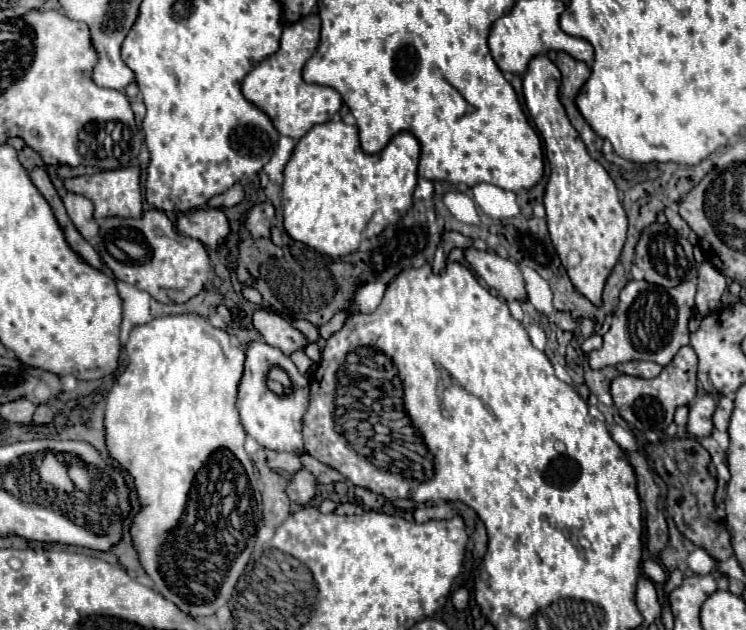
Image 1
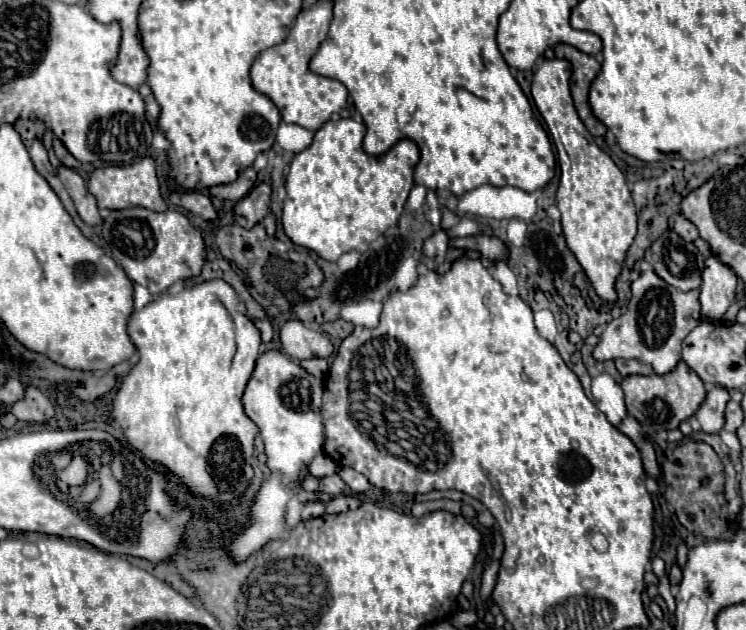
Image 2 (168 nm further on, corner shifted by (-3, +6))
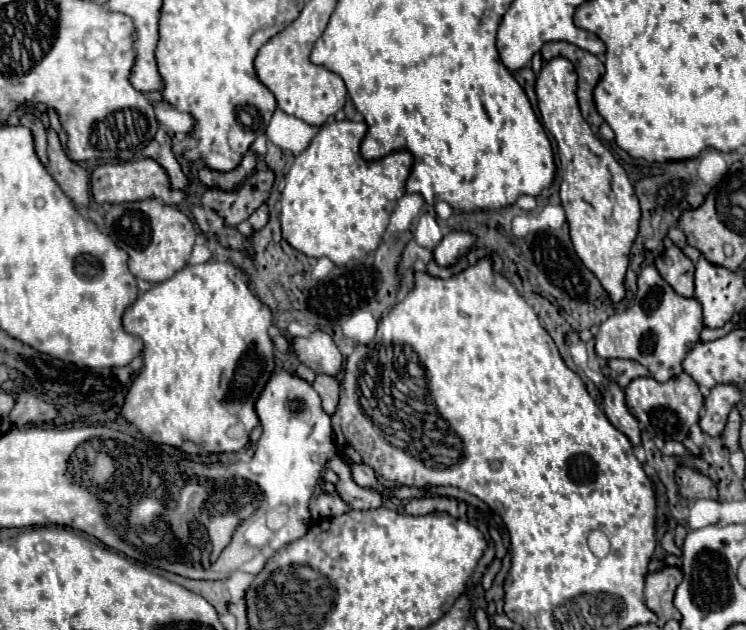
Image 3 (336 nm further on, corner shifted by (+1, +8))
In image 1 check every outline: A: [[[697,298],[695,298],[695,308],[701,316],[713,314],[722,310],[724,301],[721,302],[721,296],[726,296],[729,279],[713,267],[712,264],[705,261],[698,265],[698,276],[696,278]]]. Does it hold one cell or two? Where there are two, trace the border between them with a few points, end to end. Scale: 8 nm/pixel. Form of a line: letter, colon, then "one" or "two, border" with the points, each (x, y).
A: one

